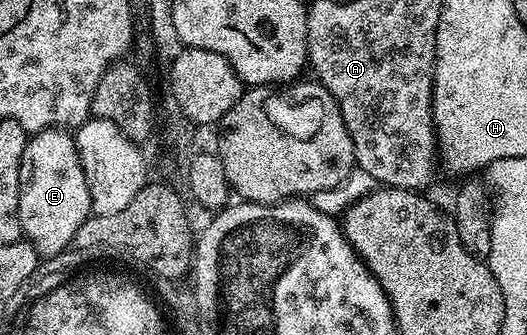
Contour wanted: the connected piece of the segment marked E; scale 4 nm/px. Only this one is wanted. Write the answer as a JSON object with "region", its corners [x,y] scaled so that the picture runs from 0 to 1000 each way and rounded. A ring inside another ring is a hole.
{"region":[[[87,382],[51,415],[38,496],[34,648],[42,701],[82,767],[140,728],[140,704],[175,642],[171,558],[152,484],[148,421],[127,385]]]}

